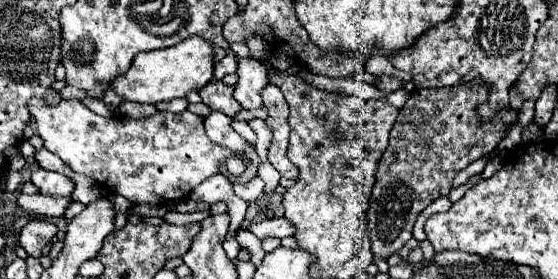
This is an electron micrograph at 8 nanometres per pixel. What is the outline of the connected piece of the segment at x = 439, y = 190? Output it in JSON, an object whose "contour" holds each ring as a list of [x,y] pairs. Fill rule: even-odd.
{"contour":[[[476,77],[476,81],[456,87],[416,89],[398,113],[396,125],[390,131],[390,145],[378,163],[376,183],[368,201],[368,233],[376,257],[388,259],[400,251],[412,237],[412,227],[420,211],[436,197],[448,195],[456,173],[494,151],[508,135],[508,125],[518,121],[518,111],[512,107],[504,107],[488,121],[476,115],[478,105],[488,101],[488,87],[486,81]]]}

